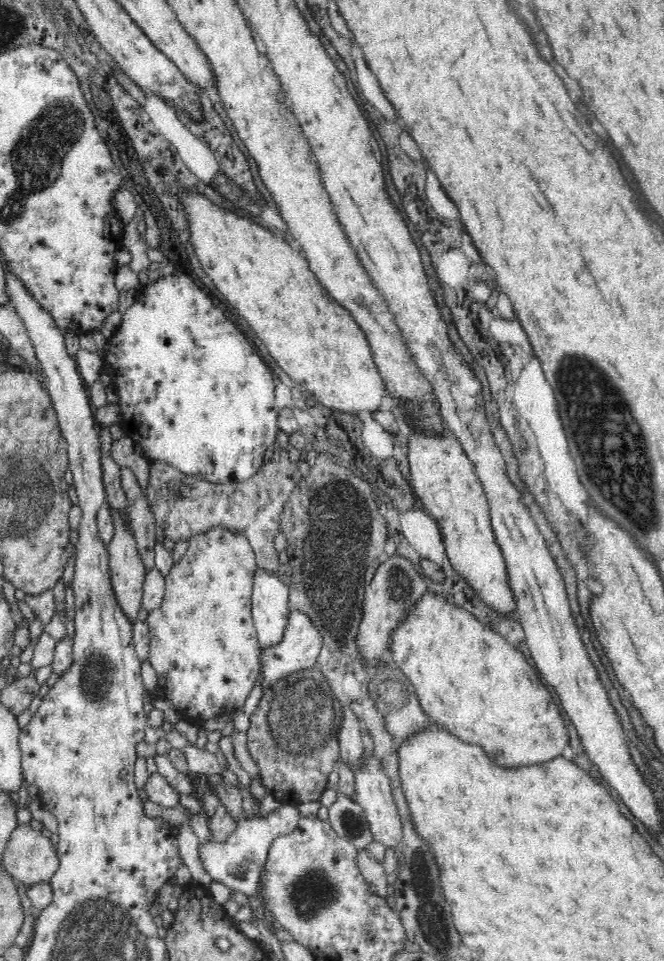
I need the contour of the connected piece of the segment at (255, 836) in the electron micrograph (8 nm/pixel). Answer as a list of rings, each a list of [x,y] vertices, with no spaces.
[[[283,805],[268,816],[256,816],[250,820],[240,819],[233,834],[222,843],[202,842],[200,859],[206,872],[212,880],[222,882],[233,890],[246,895],[259,897],[260,876],[267,862],[268,850],[272,842],[283,834],[290,834],[296,830],[301,814],[298,808],[292,805]]]

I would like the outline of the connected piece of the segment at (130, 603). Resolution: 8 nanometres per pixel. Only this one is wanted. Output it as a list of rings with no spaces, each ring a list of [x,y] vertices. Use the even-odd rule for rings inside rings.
[[[108,506],[108,512],[112,513],[112,522],[114,534],[112,540],[107,544],[109,556],[109,569],[113,592],[116,595],[120,608],[131,622],[135,623],[140,612],[142,597],[143,597],[143,583],[147,573],[142,557],[140,556],[137,542],[132,530],[128,527],[128,520],[123,518],[123,514],[116,510],[114,506]]]

